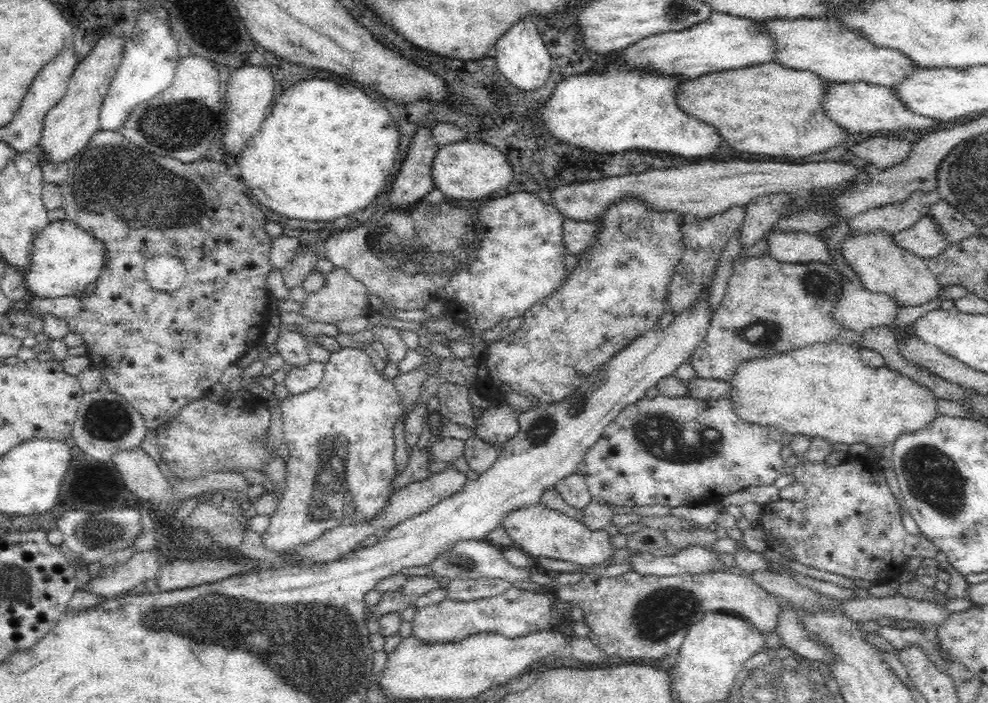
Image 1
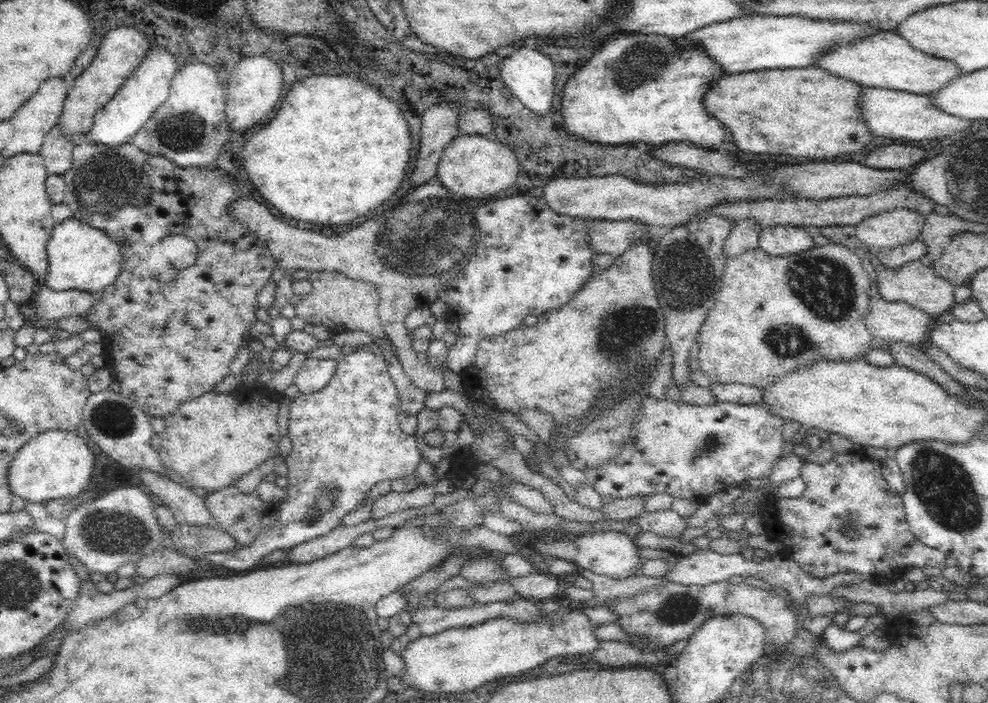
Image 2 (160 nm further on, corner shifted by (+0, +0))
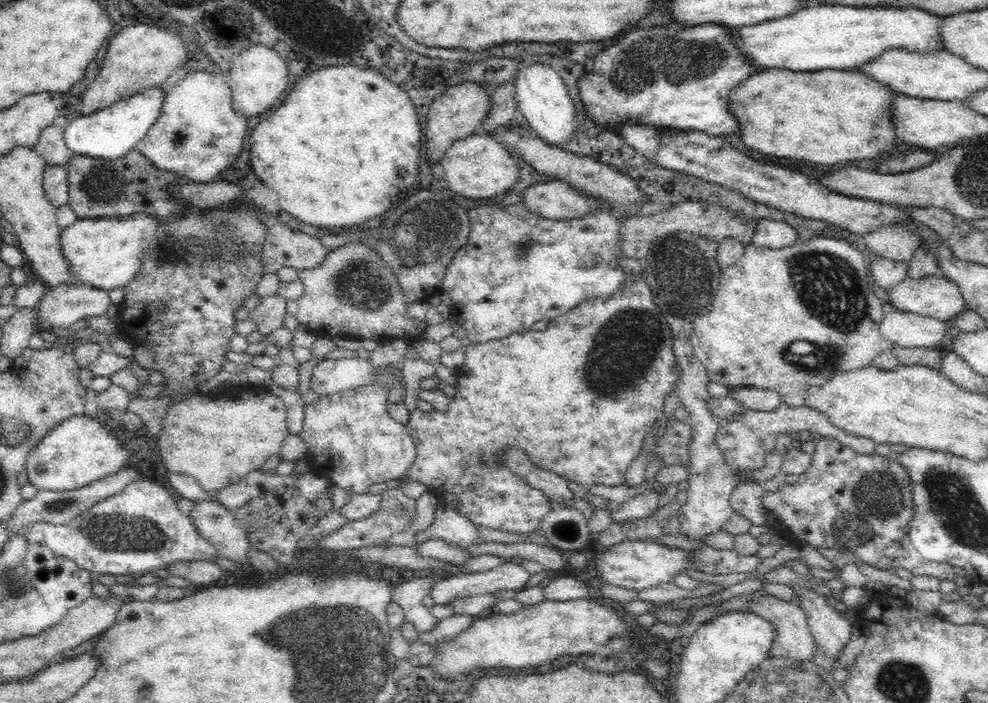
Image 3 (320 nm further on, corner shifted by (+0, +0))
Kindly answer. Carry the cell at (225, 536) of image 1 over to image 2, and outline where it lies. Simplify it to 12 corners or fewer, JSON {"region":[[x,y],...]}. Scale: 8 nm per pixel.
{"region":[[232,484],[206,495],[219,528],[242,547],[277,523],[283,499]]}

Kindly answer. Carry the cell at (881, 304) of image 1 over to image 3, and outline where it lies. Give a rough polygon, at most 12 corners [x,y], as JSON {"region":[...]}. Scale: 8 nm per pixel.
{"region":[[908,312],[885,314],[882,338],[902,348],[933,348],[951,323]]}

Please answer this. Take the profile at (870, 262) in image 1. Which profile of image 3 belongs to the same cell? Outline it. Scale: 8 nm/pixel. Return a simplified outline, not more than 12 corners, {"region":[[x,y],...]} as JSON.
{"region":[[940,275],[906,277],[889,293],[898,311],[951,323],[966,310]]}

